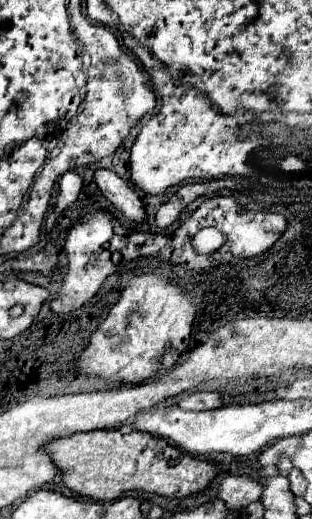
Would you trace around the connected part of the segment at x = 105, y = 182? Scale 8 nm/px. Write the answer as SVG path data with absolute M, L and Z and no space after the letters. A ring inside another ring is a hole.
M97 169L95 183L101 193L131 221L143 221L145 209L139 195L129 187L129 183L111 169Z

